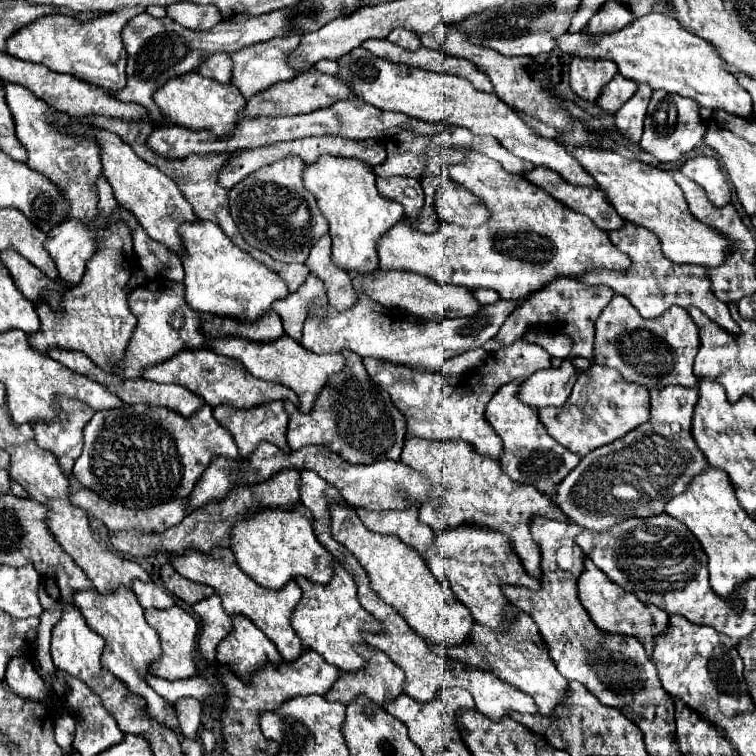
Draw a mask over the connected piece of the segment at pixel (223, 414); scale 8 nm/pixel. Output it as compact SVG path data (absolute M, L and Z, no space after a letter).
M274 401L272 405L260 405L258 409L250 409L250 411L238 411L238 409L232 409L228 405L218 405L214 411L214 417L216 421L226 427L236 445L238 445L238 451L240 451L240 457L242 459L250 459L250 455L256 451L256 447L262 443L262 441L268 441L272 445L276 445L278 449L282 451L290 451L288 443L286 443L286 429L288 429L288 413L284 409L284 403L282 401Z

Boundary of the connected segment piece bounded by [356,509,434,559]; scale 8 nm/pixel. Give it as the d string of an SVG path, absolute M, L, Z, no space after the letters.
M356 509L360 521L376 533L396 535L402 543L412 547L422 559L426 559L426 551L434 545L434 533L428 525L418 521L418 509L388 509L388 511L366 511Z

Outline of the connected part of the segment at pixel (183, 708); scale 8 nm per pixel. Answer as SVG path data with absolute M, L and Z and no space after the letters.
M184 697L184 699L176 701L174 705L176 705L176 711L180 713L180 717L178 717L180 733L188 739L196 739L200 719L202 719L202 701L198 701L194 697Z

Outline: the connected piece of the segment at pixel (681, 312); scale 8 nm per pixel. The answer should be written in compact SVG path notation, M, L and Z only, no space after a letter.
M616 293L596 321L594 363L612 367L620 371L626 381L648 389L660 389L666 385L698 387L696 377L692 377L692 361L700 349L698 331L698 325L686 309L676 309L674 305L664 317L644 319L632 309L632 303L626 297Z

